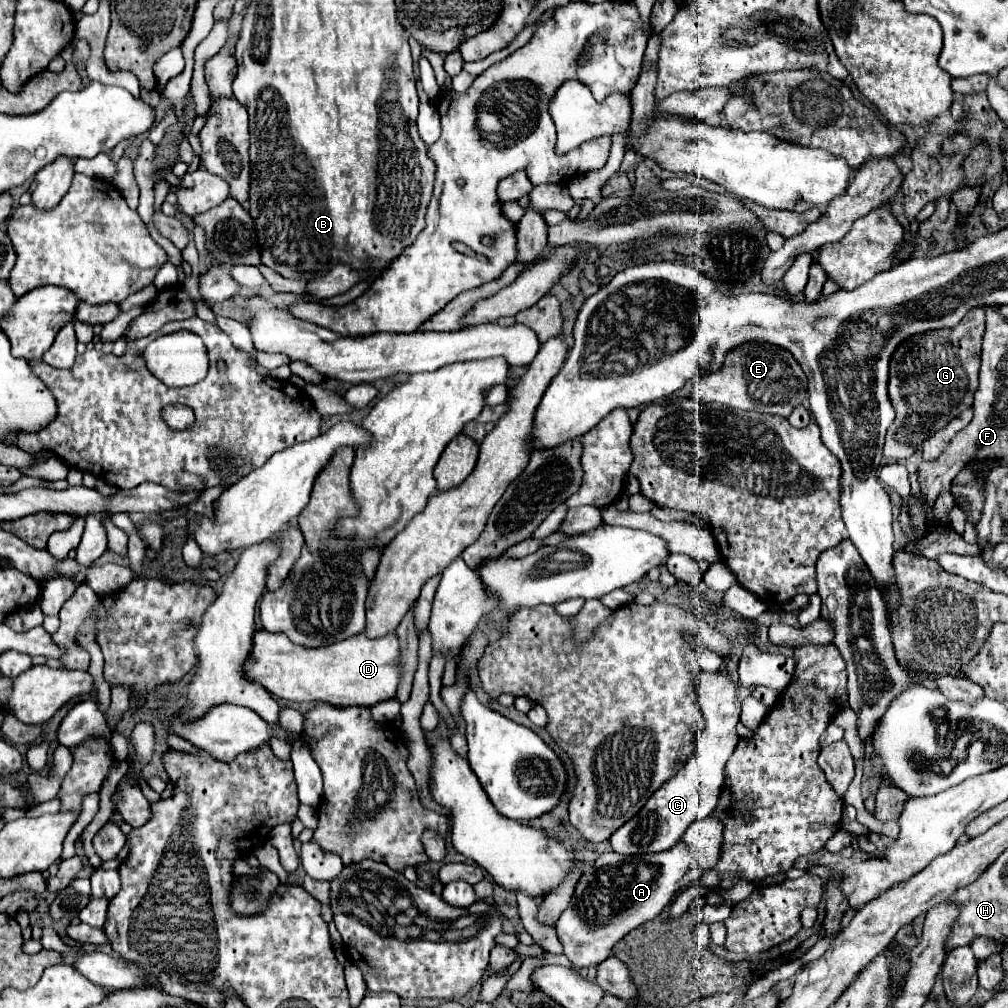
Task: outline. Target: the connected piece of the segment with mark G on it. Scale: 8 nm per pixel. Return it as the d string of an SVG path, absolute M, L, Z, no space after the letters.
M973 307L959 325L919 333L897 345L889 363L889 399L895 409L895 421L887 429L883 445L887 459L909 459L927 437L973 405L983 333L985 311L983 307Z

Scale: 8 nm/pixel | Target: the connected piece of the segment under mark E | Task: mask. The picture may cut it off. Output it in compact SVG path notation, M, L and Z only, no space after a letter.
M743 343L743 347L737 347L731 351L731 355L727 355L723 371L715 371L715 375L703 375L695 383L691 399L699 403L713 401L741 411L789 417L793 407L807 399L807 375L799 367L797 359L789 351L783 351L783 347L775 347L771 343Z

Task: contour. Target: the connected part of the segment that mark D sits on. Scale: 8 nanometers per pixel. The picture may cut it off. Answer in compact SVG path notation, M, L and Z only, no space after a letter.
M263 629L253 635L247 675L279 699L323 701L335 707L373 707L395 697L401 679L399 641L397 635L369 639L359 633L327 647L309 649L291 643L283 633L269 633Z

